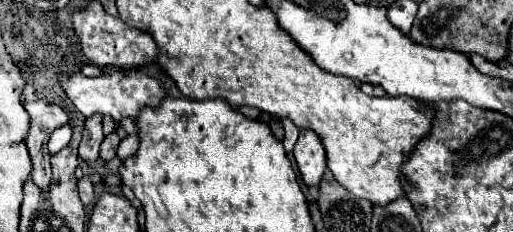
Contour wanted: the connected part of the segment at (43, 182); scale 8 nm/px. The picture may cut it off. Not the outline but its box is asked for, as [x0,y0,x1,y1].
[23,100,69,190]

